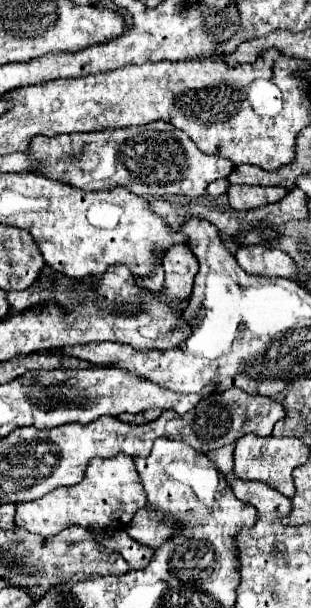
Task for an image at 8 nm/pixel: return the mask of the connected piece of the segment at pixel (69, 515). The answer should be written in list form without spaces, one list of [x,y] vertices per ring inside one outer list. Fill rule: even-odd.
[[[116,455],[112,459],[92,459],[84,479],[74,487],[60,487],[48,495],[16,505],[16,527],[44,537],[54,537],[64,527],[80,525],[86,529],[126,529],[134,513],[146,505],[146,495],[134,459]]]

